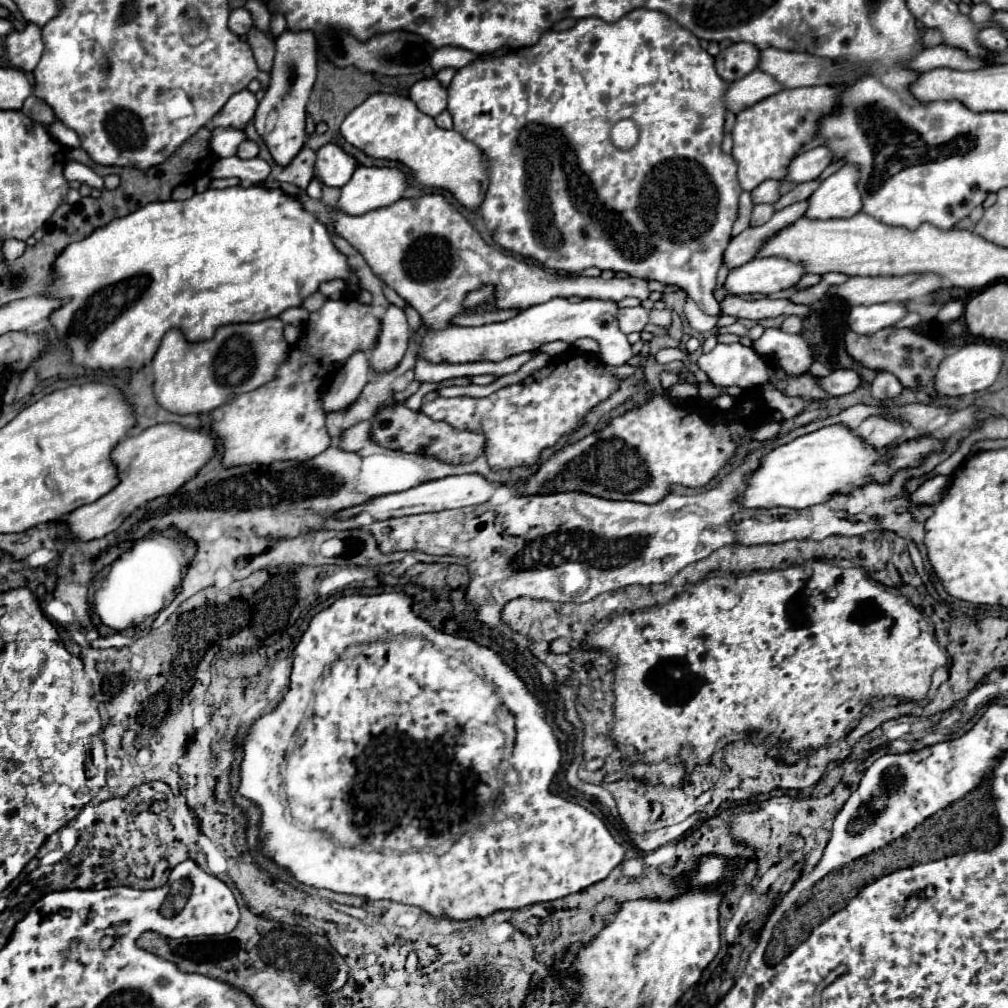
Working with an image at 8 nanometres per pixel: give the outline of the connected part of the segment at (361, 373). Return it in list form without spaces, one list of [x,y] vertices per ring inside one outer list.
[[[357,351],[345,361],[345,365],[333,375],[329,389],[323,397],[323,409],[325,411],[339,411],[351,403],[357,401],[363,387],[369,381],[371,365],[369,365],[369,353]]]

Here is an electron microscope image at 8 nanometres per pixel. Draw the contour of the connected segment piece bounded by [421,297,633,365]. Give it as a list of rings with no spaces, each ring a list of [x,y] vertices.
[[[551,299],[547,303],[529,307],[509,321],[481,325],[481,327],[449,327],[445,331],[429,331],[431,345],[421,355],[431,363],[469,363],[469,361],[503,361],[523,351],[535,351],[551,341],[573,343],[581,337],[591,337],[599,343],[599,361],[605,365],[625,365],[631,357],[627,335],[617,323],[617,303],[605,299],[583,299],[571,303],[569,299]]]

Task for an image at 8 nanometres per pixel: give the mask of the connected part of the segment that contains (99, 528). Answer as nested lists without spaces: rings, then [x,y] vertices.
[[[163,423],[147,427],[145,431],[133,433],[125,437],[113,451],[113,463],[119,467],[121,483],[97,499],[91,505],[83,505],[69,513],[63,521],[67,523],[73,537],[79,541],[91,541],[105,537],[115,531],[139,505],[163,497],[173,495],[181,485],[191,481],[201,467],[205,467],[215,455],[215,439],[209,433],[199,429],[189,429],[179,423]]]

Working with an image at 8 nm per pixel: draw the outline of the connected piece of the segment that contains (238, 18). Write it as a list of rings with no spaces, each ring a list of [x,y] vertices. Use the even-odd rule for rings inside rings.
[[[235,9],[235,11],[231,11],[231,15],[229,15],[229,29],[235,35],[243,35],[245,31],[251,29],[251,25],[253,25],[253,19],[251,19],[247,9]]]

